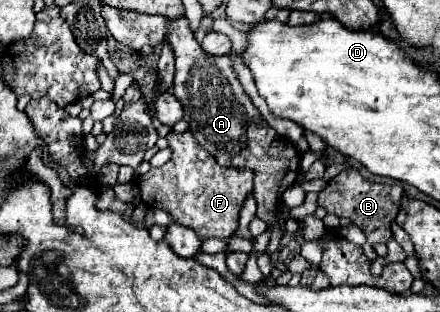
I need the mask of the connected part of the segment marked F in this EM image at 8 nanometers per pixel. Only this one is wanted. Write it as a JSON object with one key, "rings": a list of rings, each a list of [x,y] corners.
{"rings":[[[172,132],[168,134],[168,142],[172,148],[170,162],[162,168],[150,168],[150,172],[136,180],[142,202],[146,204],[146,194],[154,194],[154,208],[168,210],[178,224],[196,230],[200,238],[230,238],[238,228],[244,198],[252,192],[252,170],[220,166],[190,132]]]}

